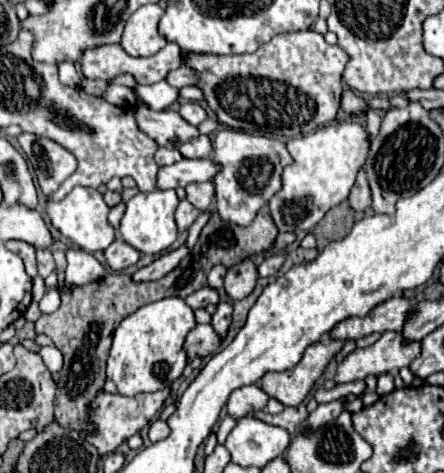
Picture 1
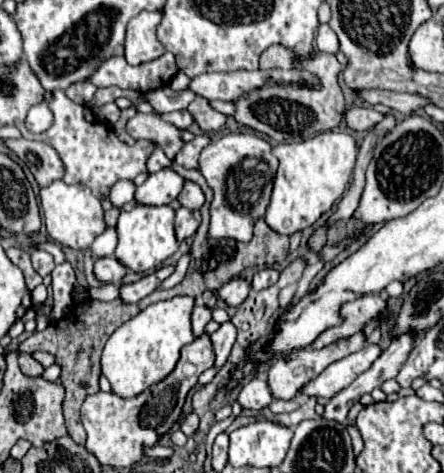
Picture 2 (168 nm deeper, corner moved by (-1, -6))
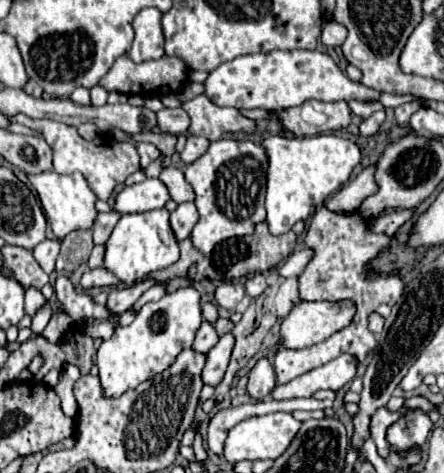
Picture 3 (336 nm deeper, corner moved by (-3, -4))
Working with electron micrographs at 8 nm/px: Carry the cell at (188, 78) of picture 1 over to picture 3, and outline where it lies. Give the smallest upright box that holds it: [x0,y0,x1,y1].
[204,50,382,110]

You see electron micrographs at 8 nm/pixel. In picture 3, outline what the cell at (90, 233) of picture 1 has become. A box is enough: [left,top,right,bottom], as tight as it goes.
[30,172,98,240]

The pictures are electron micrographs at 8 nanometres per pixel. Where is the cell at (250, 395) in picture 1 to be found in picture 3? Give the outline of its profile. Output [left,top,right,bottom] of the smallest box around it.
[246,358,276,402]

